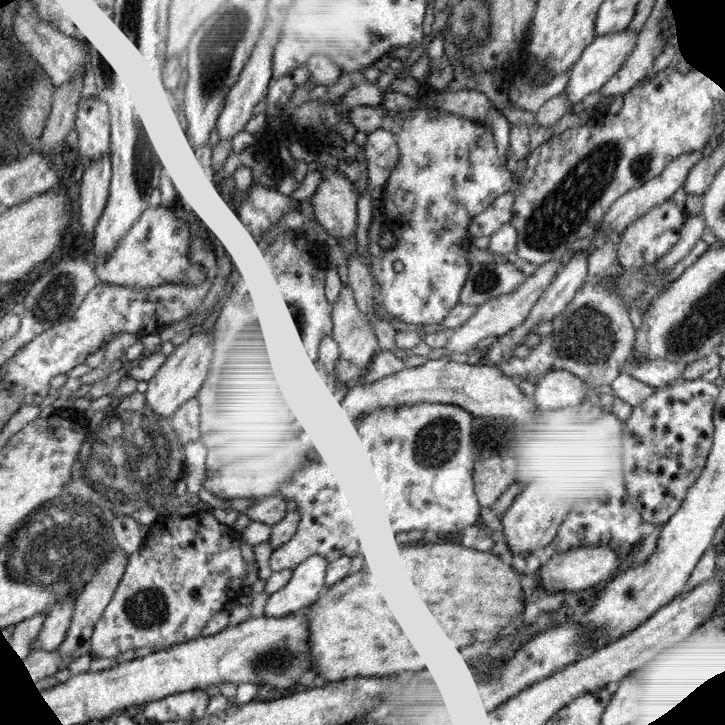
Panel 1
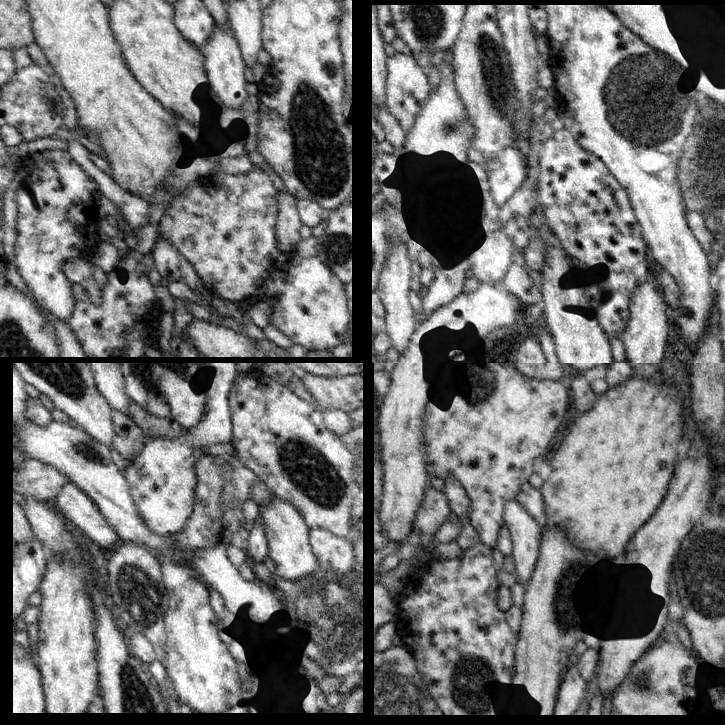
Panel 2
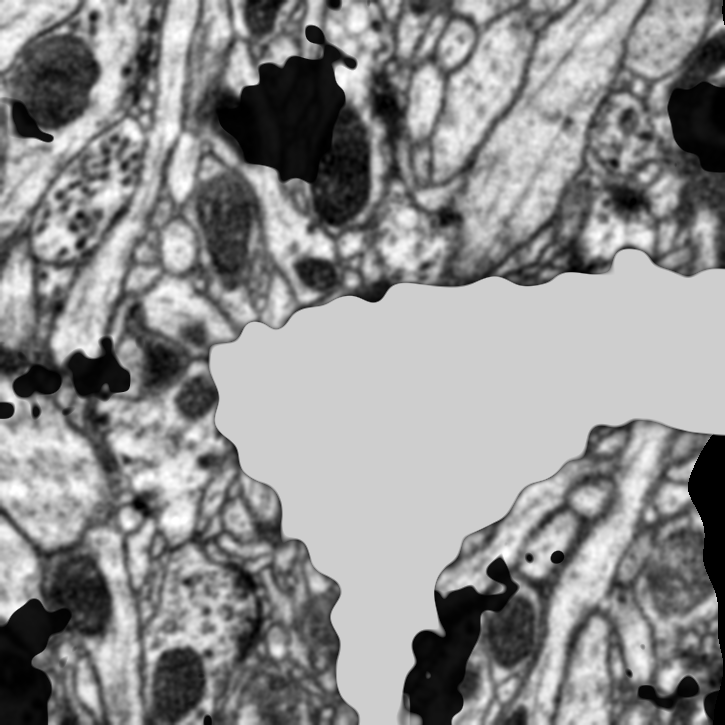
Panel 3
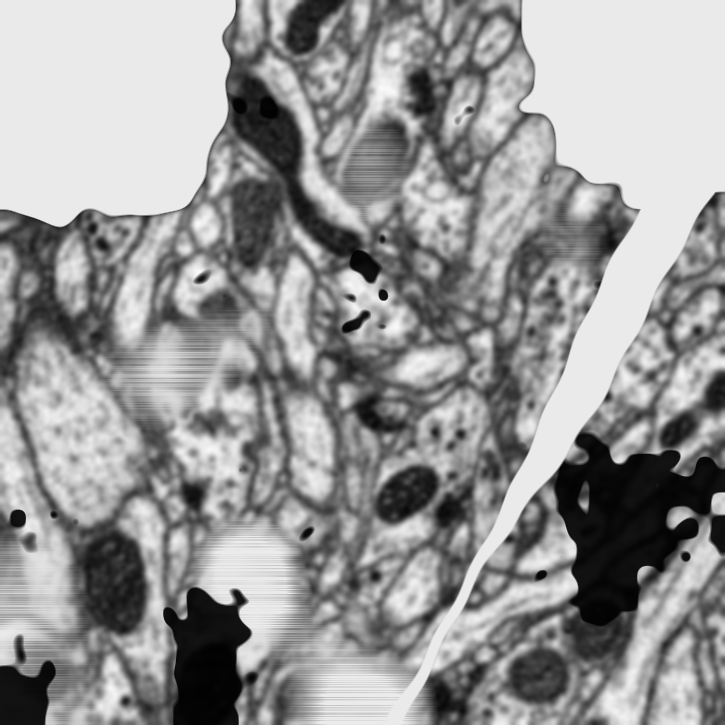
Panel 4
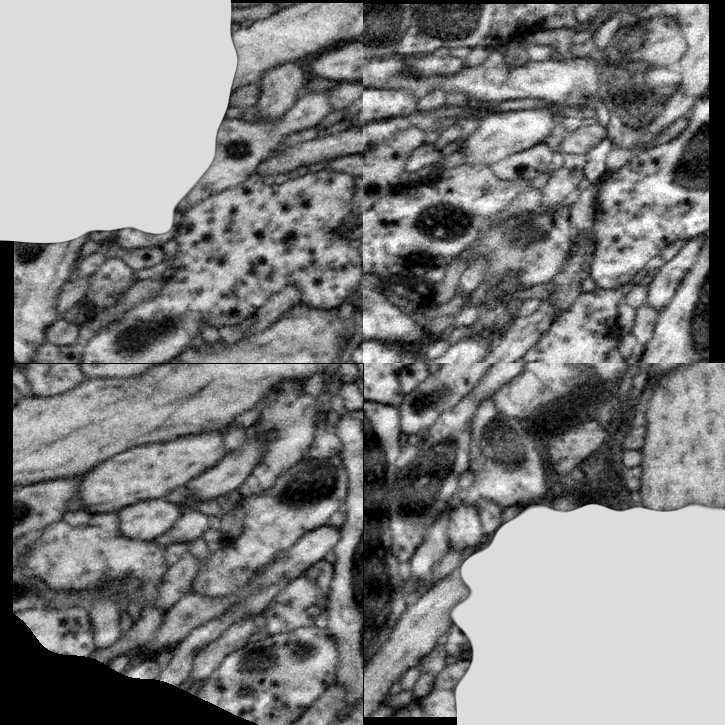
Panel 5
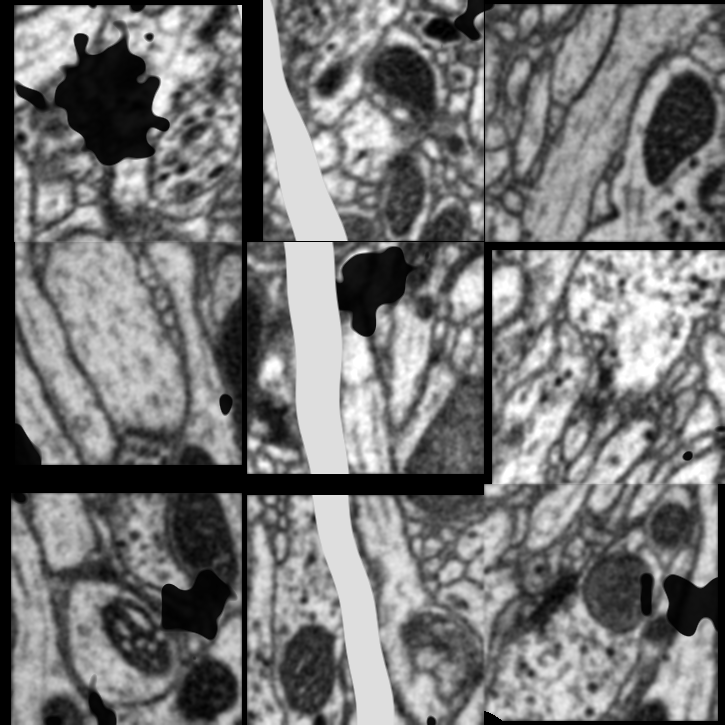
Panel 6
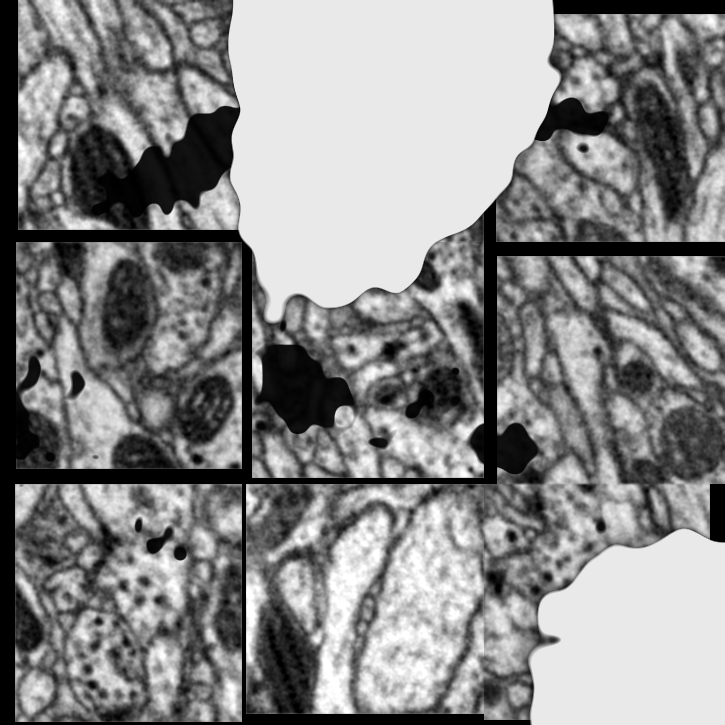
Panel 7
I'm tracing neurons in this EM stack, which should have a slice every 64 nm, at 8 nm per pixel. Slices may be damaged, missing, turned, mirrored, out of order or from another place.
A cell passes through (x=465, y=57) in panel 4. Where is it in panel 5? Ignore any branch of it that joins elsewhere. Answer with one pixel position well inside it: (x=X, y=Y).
(x=192, y=523)

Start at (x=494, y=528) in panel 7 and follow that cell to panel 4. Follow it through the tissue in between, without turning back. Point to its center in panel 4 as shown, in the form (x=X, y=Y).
(x=696, y=320)

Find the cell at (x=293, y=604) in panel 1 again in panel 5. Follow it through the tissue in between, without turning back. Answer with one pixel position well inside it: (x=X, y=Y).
(x=662, y=287)

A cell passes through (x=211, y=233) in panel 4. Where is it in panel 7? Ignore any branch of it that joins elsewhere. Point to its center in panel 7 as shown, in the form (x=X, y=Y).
(x=37, y=692)

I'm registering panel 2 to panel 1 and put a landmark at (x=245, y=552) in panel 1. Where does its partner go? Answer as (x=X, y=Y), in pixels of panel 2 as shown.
(x=464, y=555)

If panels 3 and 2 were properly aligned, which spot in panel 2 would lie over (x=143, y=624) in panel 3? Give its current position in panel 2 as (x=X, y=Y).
(x=516, y=624)

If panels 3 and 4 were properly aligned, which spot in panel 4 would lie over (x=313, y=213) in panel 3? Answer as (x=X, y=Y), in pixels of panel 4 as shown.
(x=339, y=190)

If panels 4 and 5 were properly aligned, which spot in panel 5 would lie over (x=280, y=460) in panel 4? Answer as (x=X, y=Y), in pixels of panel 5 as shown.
(x=530, y=316)

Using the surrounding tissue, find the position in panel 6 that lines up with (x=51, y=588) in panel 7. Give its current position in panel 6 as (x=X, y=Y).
(x=297, y=46)

